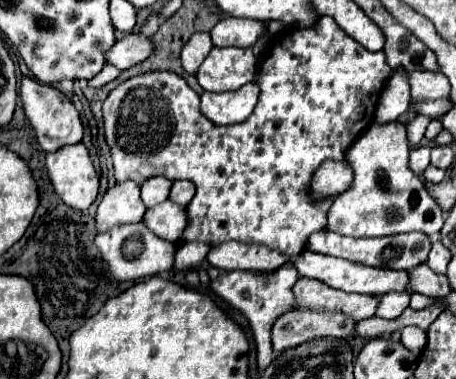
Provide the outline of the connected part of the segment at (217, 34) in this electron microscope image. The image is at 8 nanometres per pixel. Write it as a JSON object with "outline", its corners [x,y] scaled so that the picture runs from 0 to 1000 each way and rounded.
{"outline":[[[498,45],[463,77],[463,103],[471,124],[555,124],[581,82],[581,55]]]}

